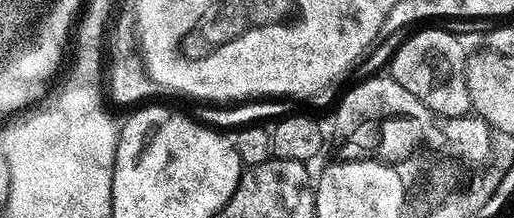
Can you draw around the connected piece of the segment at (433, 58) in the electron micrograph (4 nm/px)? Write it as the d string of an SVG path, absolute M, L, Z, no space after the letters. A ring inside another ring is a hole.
M427 25L423 28L424 31L419 31L416 35L411 35L404 38L399 44L399 47L396 48L394 54L390 58L389 62L389 74L392 79L397 81L397 85L401 85L401 89L409 89L409 93L413 93L413 97L417 97L417 101L421 101L429 110L432 111L436 117L442 117L443 119L449 118L457 118L459 116L466 116L468 112L471 111L471 98L469 97L469 85L467 84L467 60L468 56L466 54L463 55L463 47L459 44L459 39L454 35L451 31L442 31L439 27L429 27L433 25Z

